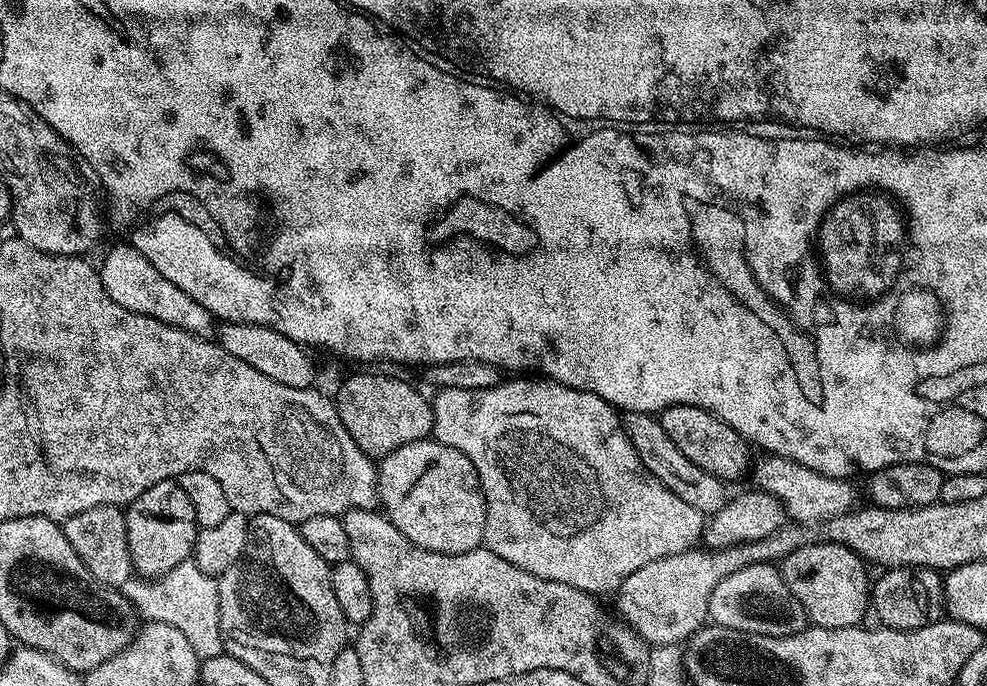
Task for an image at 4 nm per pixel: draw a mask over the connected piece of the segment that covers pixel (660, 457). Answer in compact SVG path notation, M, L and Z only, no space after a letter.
M623 413L620 416L620 425L630 446L634 446L634 454L640 459L642 466L646 466L646 470L650 470L650 474L658 478L658 482L674 490L674 494L678 494L682 502L694 506L694 510L703 512L705 517L711 518L718 510L722 510L724 503L730 499L730 492L724 489L727 488L725 481L718 479L714 474L706 474L702 466L694 466L694 462L690 462L690 458L686 458L686 454L682 454L682 450L674 446L674 442L670 442L666 430L662 430L659 419L653 413Z

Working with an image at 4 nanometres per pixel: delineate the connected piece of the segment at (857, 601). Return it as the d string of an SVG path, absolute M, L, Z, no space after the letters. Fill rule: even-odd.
M809 542L779 565L790 594L802 602L805 617L817 628L854 628L870 612L870 576L857 552L831 542Z

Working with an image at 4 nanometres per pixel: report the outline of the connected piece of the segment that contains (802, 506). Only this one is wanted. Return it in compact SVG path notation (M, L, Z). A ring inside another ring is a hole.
M764 454L759 458L761 460L757 464L755 461L750 472L750 476L756 479L755 487L761 492L778 498L785 513L795 523L805 526L813 526L812 524L816 523L819 525L821 522L827 522L836 516L853 511L855 504L852 503L856 500L856 492L851 488L848 480L823 476L798 462L788 460L785 456Z

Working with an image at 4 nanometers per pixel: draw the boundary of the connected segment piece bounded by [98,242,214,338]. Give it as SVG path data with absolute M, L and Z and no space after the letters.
M123 242L112 248L104 256L104 265L98 271L102 278L102 286L106 286L106 294L118 302L118 306L126 306L134 314L142 314L154 318L163 324L174 326L178 330L192 332L196 336L211 337L214 332L214 318L201 304L194 302L186 290L178 290L170 278L162 278L154 266L131 243Z

